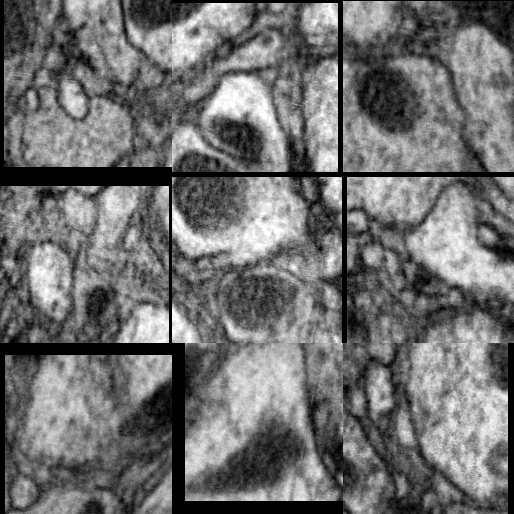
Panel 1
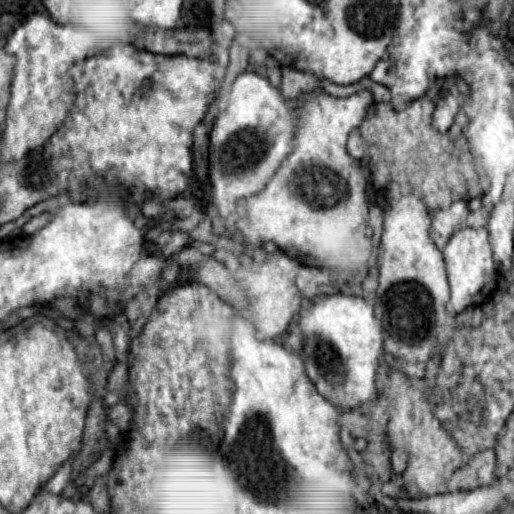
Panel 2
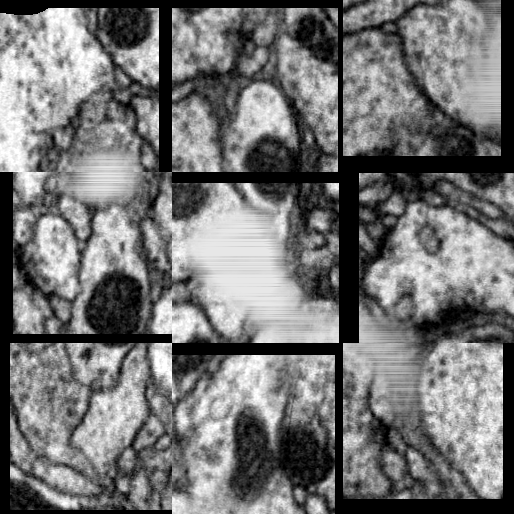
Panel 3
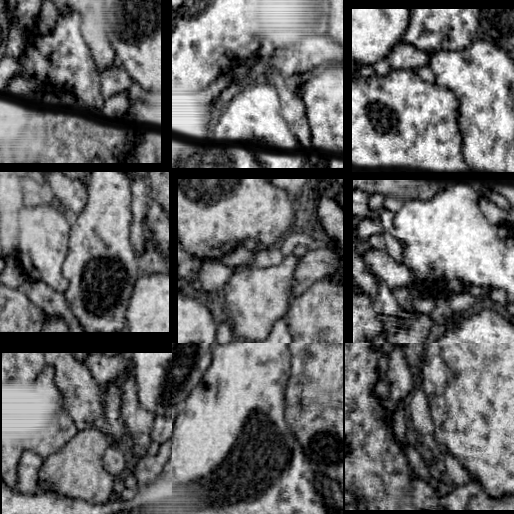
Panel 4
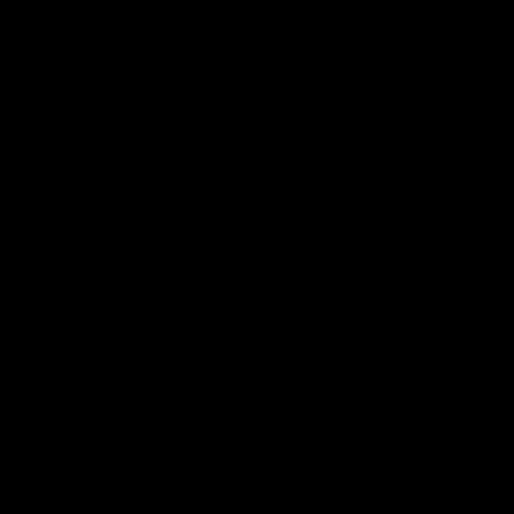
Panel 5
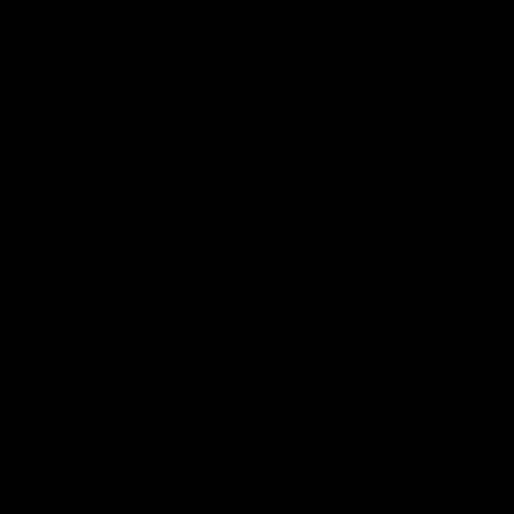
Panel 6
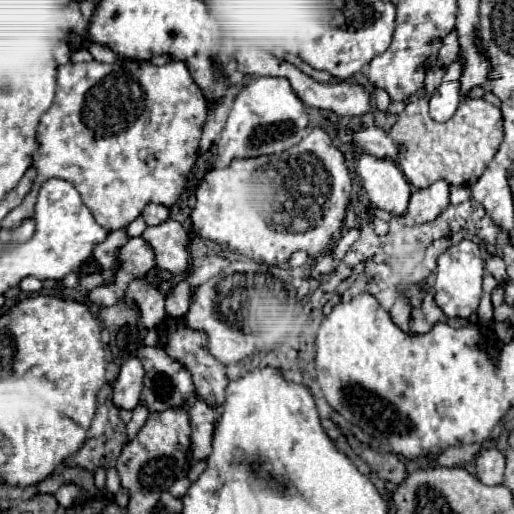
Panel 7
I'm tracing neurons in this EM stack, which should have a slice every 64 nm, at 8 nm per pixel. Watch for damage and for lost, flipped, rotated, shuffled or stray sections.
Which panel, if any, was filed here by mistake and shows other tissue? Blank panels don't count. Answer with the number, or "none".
none

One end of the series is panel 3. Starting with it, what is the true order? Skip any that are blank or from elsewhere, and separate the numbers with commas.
3, 2, 4, 1, 7

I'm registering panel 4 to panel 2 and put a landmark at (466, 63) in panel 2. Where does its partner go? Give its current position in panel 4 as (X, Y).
(35, 70)

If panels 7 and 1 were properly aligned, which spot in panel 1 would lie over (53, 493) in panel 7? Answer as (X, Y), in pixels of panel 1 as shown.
(448, 502)

